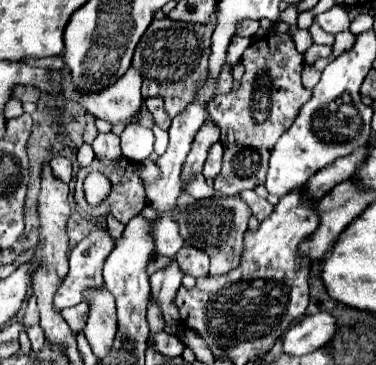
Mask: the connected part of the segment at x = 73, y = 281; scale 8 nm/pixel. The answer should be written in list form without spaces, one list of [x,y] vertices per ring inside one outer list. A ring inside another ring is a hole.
[[[92,230],[88,238],[84,238],[68,258],[68,274],[62,280],[60,288],[54,294],[54,308],[60,312],[68,306],[76,306],[84,300],[84,292],[88,288],[100,288],[102,280],[102,266],[112,252],[116,240],[110,236],[108,230]]]

